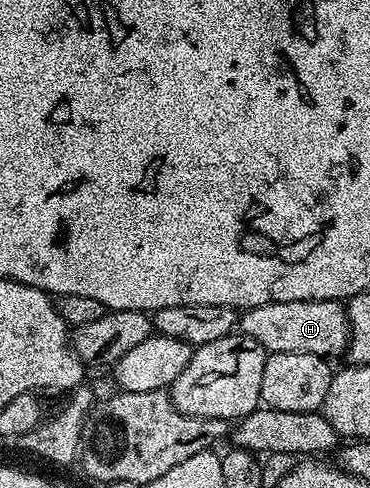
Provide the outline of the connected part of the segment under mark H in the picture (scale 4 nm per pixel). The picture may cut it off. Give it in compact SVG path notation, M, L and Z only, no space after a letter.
M336 299L320 301L280 301L241 312L237 330L252 337L266 352L312 353L323 357L341 356L350 341L350 322L345 306Z

